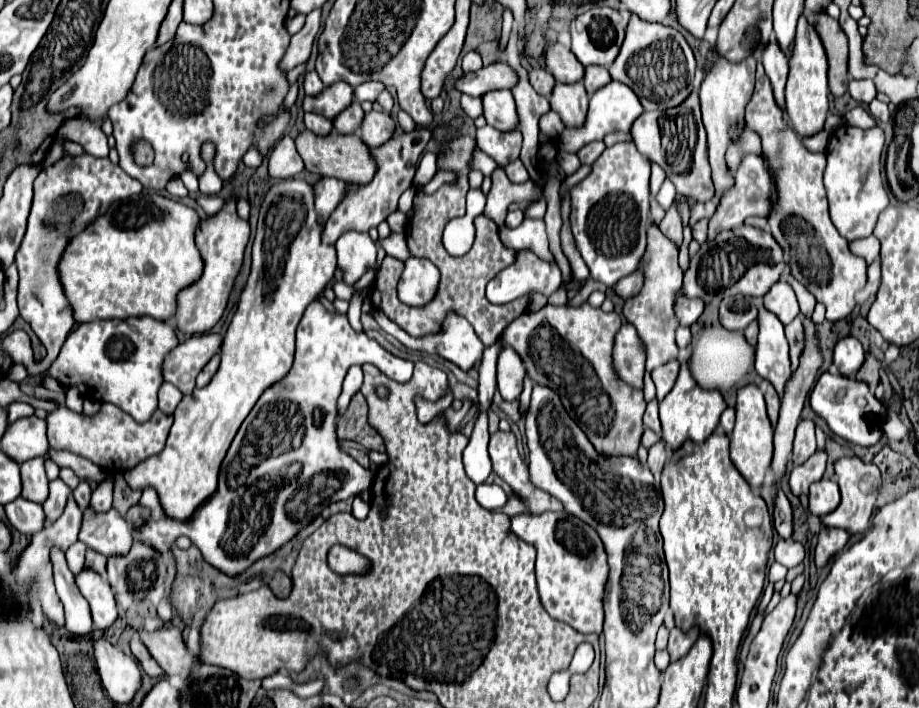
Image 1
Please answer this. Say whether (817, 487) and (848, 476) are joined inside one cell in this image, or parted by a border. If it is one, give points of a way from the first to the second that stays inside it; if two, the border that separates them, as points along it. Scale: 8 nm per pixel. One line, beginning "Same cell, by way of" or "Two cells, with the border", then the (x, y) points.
Two cells, with the border (822, 518), (832, 513), (841, 503), (841, 491), (835, 478)

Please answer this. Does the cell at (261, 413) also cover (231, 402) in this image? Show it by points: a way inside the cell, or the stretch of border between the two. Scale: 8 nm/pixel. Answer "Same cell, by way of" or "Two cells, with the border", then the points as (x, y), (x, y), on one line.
Two cells, with the border (224, 458), (227, 456), (229, 447), (231, 447), (234, 438), (236, 438), (240, 426), (249, 416), (255, 403), (271, 385), (283, 379), (291, 368)

